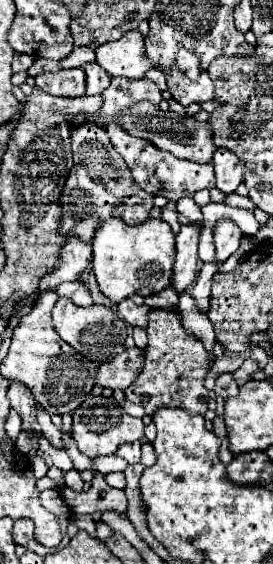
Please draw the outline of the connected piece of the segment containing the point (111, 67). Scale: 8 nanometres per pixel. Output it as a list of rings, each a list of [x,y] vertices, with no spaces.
[[[127,31],[119,41],[99,45],[95,53],[97,53],[97,63],[111,77],[141,79],[145,71],[153,67],[151,59],[145,55],[143,35],[139,31]]]

